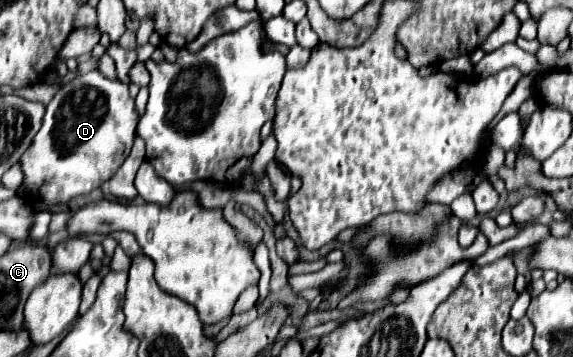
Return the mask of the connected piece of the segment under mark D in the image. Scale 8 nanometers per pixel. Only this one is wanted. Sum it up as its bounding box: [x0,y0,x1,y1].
[20,71,138,203]

